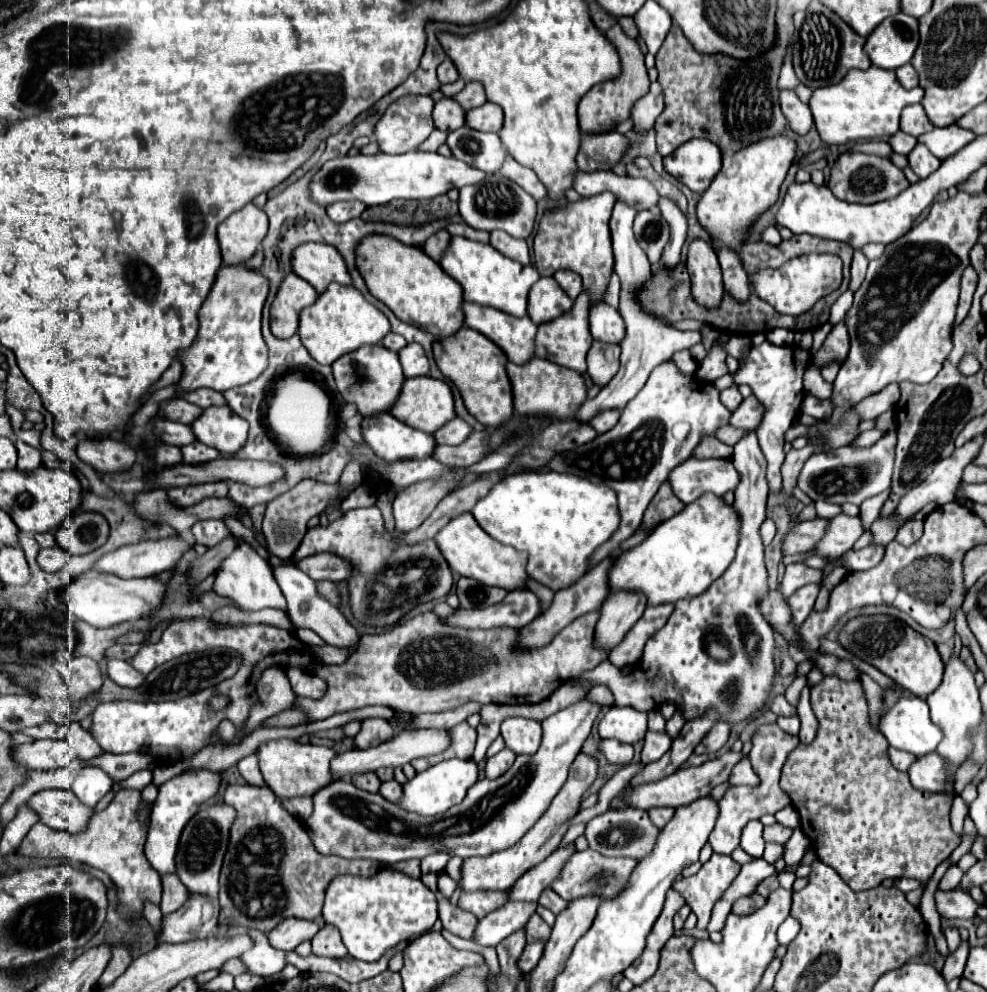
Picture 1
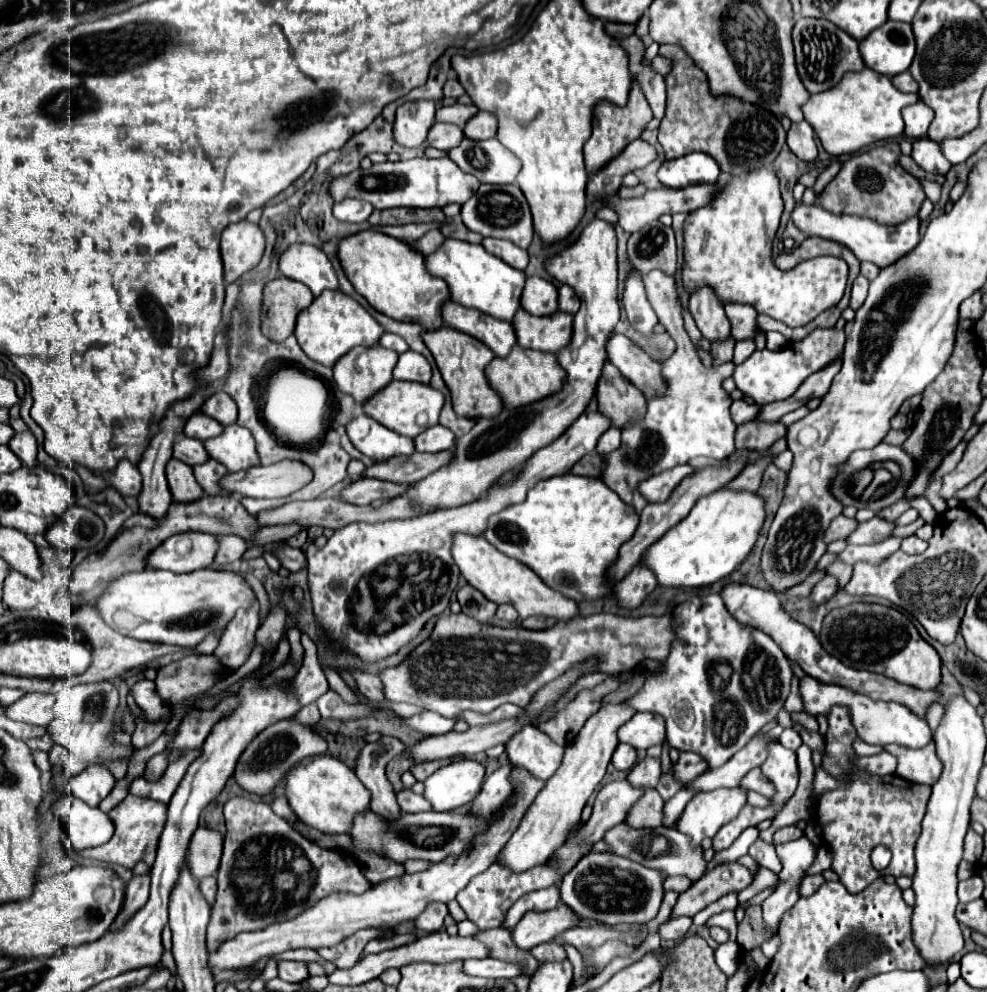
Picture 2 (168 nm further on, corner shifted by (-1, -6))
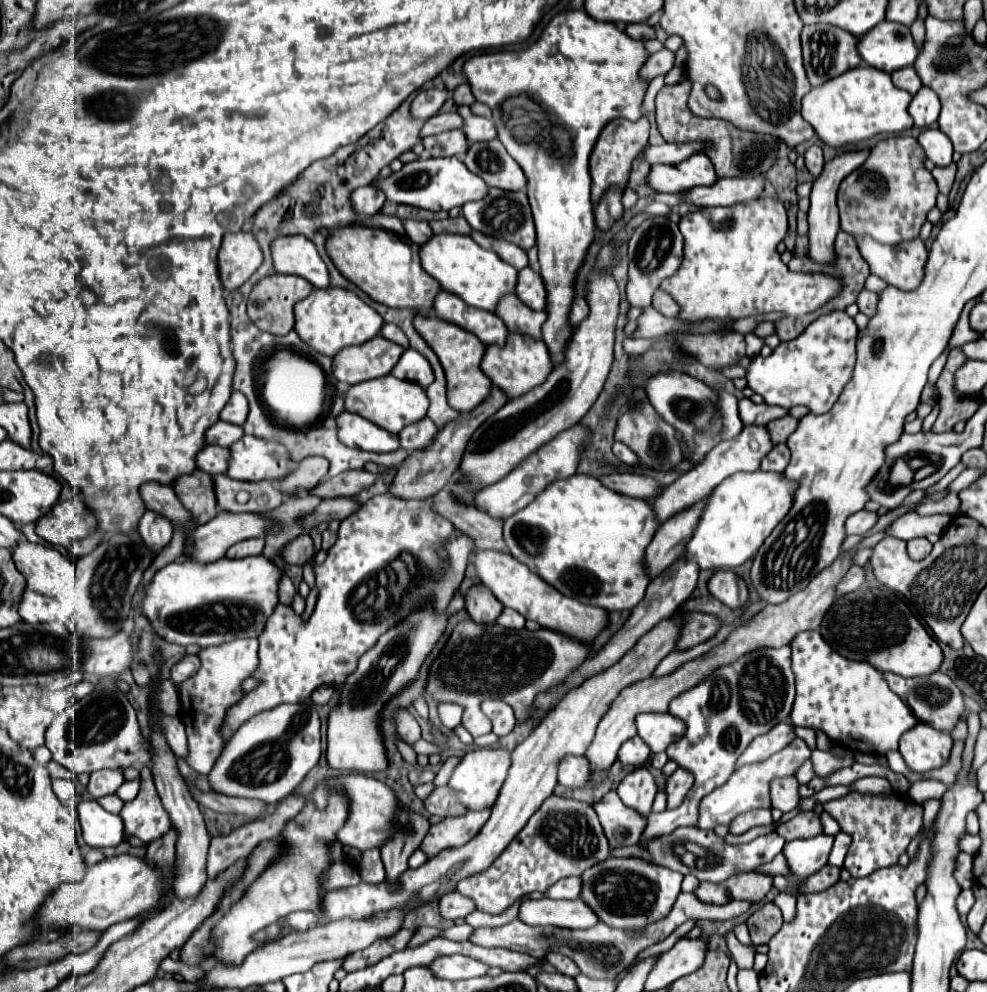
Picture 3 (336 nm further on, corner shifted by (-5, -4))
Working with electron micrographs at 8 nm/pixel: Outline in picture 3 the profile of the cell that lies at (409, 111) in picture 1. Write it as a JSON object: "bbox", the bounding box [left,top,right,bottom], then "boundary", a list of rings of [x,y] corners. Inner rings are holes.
{"bbox":[411,88,449,120],"boundary":[[[445,88],[423,90],[415,96],[415,100],[411,104],[411,112],[415,118],[429,120],[431,116],[435,116],[439,112],[439,108],[445,104],[447,98],[449,98],[449,92]]]}

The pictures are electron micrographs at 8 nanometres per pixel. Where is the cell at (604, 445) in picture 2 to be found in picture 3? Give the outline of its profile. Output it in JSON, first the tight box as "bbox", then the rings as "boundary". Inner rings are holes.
{"bbox":[613,442,639,466],"boundary":[[[615,442],[615,444],[613,444],[613,454],[615,454],[617,460],[619,460],[621,464],[625,464],[625,466],[637,466],[637,464],[639,464],[639,458],[637,458],[629,448],[625,448],[625,444],[621,444],[621,442]]]}

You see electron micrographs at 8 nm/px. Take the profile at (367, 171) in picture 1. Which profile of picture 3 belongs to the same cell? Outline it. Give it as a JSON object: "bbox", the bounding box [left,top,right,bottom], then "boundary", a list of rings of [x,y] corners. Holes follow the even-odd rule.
{"bbox":[375,158,489,210],"boundary":[[[419,158],[415,162],[405,164],[399,172],[393,172],[389,178],[375,180],[375,186],[379,186],[387,200],[409,204],[425,210],[451,210],[455,206],[463,206],[471,200],[481,200],[489,192],[489,186],[473,172],[467,170],[467,166],[459,158]]]}

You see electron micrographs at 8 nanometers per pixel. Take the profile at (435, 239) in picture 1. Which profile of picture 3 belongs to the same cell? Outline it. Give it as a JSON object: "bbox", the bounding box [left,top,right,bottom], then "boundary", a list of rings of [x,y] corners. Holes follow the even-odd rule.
{"bbox":[401,220,433,244],"boundary":[[[401,220],[401,224],[405,226],[405,232],[407,232],[407,238],[411,240],[411,242],[415,242],[415,244],[425,244],[431,236],[433,236],[433,232],[431,232],[431,228],[429,228],[429,224],[427,222],[417,222],[417,220]]]}

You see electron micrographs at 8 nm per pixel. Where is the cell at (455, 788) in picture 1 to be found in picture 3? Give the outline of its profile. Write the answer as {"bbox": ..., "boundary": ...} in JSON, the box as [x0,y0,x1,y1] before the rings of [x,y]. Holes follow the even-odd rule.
{"bbox":[449,748,511,810],"boundary":[[[477,748],[463,756],[461,764],[455,768],[455,772],[449,780],[449,786],[453,790],[459,790],[465,794],[465,798],[469,802],[469,810],[491,808],[507,778],[509,766],[511,766],[511,752],[507,752],[505,748]]]}

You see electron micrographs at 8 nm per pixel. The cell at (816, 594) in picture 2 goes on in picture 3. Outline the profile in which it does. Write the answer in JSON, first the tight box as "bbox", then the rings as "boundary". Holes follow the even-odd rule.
{"bbox":[837,566,865,596],"boundary":[[[853,566],[853,568],[845,574],[845,578],[839,582],[839,586],[837,586],[837,596],[849,594],[849,592],[861,588],[863,582],[865,582],[865,568],[863,568],[863,566]]]}

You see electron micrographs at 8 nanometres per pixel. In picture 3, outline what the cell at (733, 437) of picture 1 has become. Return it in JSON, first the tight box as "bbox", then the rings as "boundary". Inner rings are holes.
{"bbox":[767,416,799,444],"boundary":[[[783,416],[783,418],[777,418],[773,420],[771,424],[767,424],[769,432],[771,432],[771,440],[773,444],[781,444],[785,442],[797,428],[797,422],[799,418],[793,418],[793,416]]]}

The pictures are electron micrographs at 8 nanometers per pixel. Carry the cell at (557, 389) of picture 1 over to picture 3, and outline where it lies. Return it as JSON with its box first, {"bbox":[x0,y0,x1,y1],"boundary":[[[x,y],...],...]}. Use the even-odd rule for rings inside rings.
{"bbox":[481,332,553,398],"boundary":[[[509,332],[509,338],[505,346],[493,346],[489,344],[485,348],[485,358],[481,362],[481,370],[487,374],[487,378],[499,386],[509,398],[517,398],[537,384],[541,384],[553,370],[549,350],[545,342],[533,342],[533,338],[525,338],[525,334],[513,334]]]}

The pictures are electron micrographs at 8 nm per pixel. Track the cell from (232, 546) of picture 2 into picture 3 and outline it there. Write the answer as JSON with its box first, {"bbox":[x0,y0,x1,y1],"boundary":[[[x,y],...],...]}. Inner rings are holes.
{"bbox":[227,538,265,558],"boundary":[[[249,538],[249,540],[243,540],[243,542],[233,544],[227,550],[227,558],[245,558],[245,556],[261,554],[263,552],[263,546],[265,546],[265,540],[263,538]]]}

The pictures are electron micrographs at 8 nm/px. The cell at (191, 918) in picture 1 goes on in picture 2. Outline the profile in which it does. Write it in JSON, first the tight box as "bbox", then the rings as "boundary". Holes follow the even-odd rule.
{"bbox":[199,876,217,906],"boundary":[[[209,876],[209,878],[201,880],[199,888],[201,888],[201,894],[205,896],[205,900],[209,902],[209,906],[213,906],[213,900],[215,900],[215,894],[217,894],[217,880],[215,880],[215,876]]]}

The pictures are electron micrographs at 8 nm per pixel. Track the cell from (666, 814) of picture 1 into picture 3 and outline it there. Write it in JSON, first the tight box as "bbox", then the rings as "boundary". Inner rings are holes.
{"bbox":[593,790,645,848],"boundary":[[[615,790],[605,794],[601,802],[593,804],[593,808],[601,820],[611,848],[633,846],[639,842],[645,830],[645,818],[635,810],[627,808],[615,794]]]}

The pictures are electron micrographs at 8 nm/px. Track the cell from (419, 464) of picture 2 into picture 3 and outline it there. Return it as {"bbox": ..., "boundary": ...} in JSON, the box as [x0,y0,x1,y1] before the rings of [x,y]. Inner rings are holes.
{"bbox":[309,470,379,498],"boundary":[[[347,470],[335,478],[327,478],[317,484],[309,494],[317,494],[319,498],[339,498],[339,496],[355,496],[367,486],[375,482],[379,474],[371,474],[367,470]]]}

